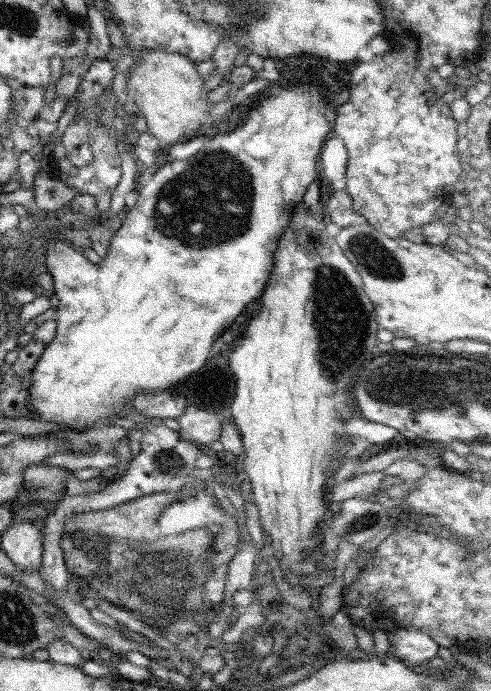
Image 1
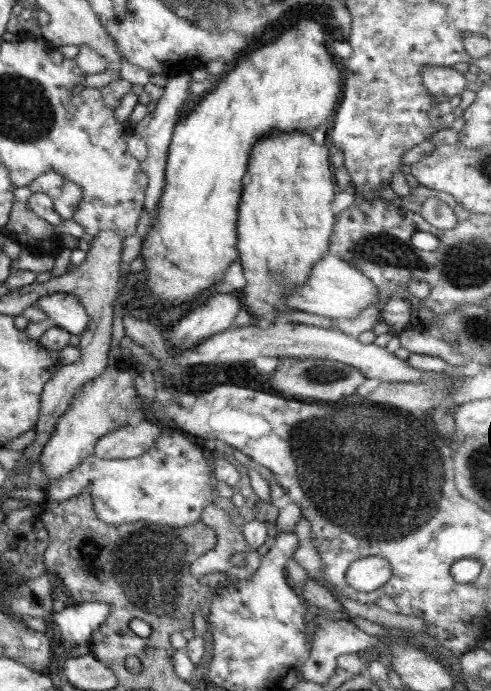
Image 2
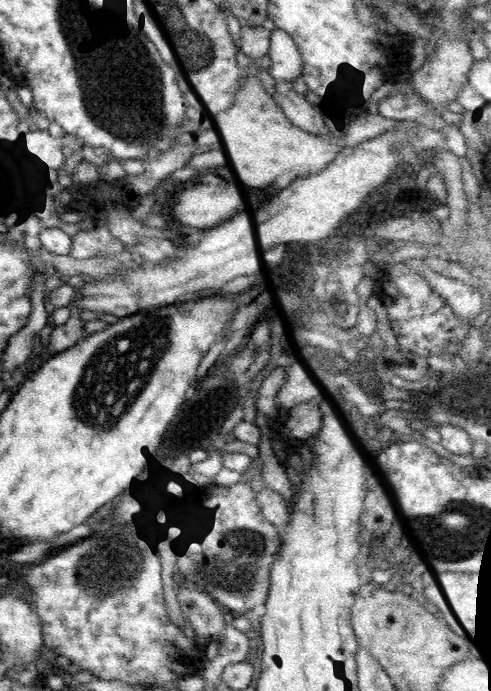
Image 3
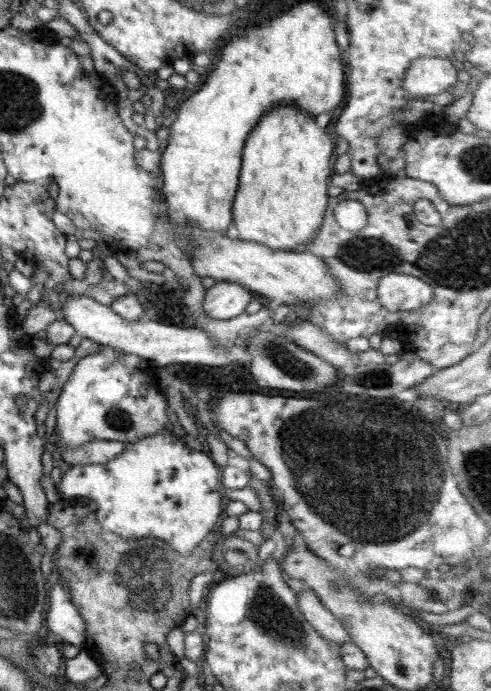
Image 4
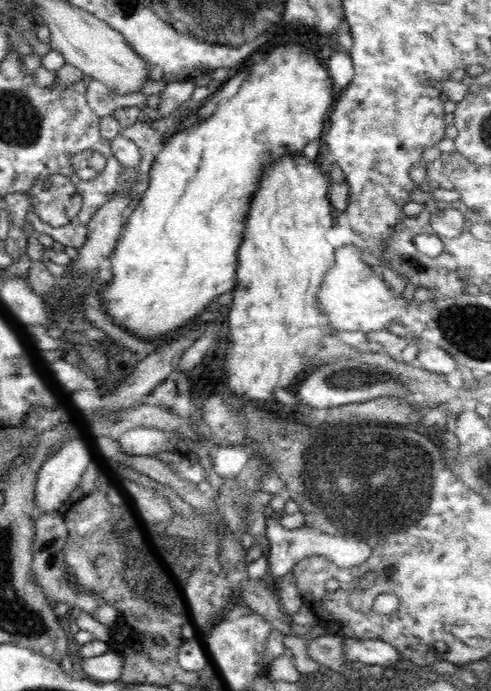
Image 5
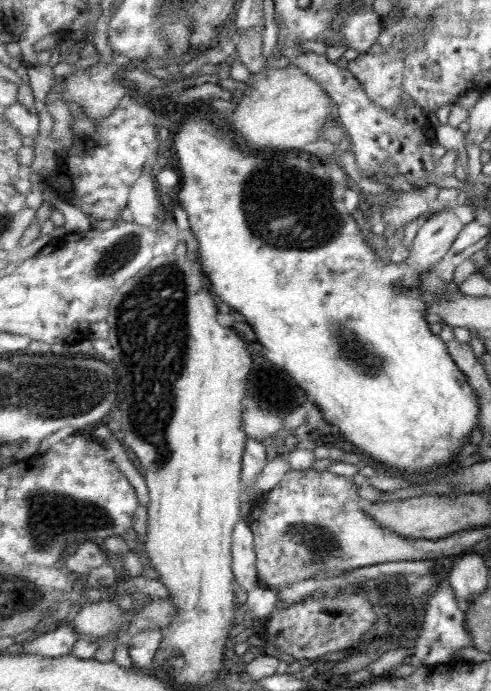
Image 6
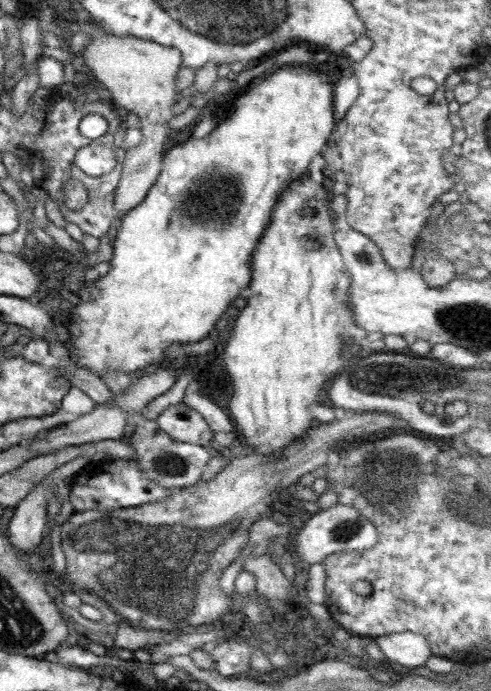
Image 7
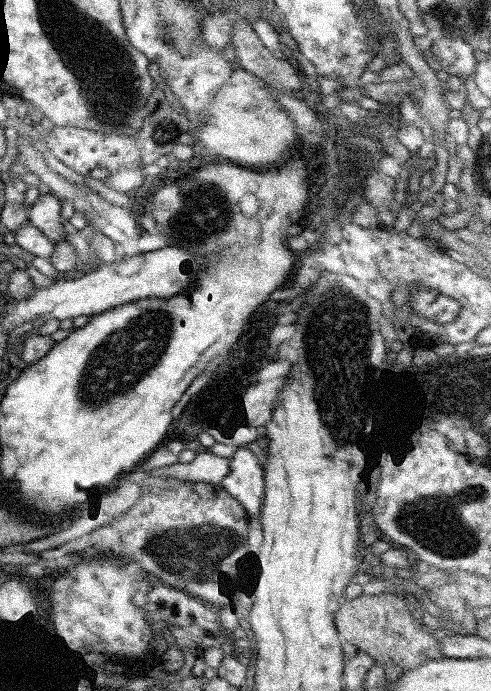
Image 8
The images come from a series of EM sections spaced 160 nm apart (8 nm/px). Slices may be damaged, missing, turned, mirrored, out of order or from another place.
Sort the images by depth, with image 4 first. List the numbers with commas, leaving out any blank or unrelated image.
4, 2, 5, 7, 1, 6, 8, 3

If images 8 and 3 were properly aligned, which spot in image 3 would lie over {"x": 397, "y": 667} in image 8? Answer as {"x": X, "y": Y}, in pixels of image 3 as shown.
{"x": 404, "y": 663}

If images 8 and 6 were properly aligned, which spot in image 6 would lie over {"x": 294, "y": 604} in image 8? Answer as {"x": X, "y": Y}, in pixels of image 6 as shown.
{"x": 196, "y": 604}

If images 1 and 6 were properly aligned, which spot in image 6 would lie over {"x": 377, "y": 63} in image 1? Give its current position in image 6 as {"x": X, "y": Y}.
{"x": 113, "y": 63}

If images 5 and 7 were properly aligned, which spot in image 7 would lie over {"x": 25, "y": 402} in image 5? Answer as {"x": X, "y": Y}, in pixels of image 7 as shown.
{"x": 4, "y": 414}

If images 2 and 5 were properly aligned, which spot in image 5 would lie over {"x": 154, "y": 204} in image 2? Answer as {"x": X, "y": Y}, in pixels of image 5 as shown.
{"x": 143, "y": 210}

